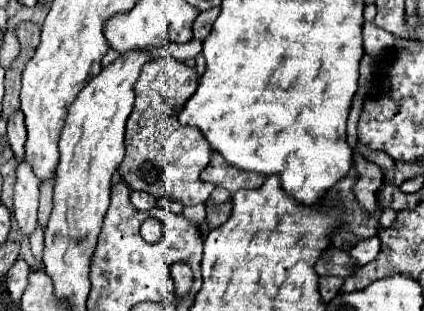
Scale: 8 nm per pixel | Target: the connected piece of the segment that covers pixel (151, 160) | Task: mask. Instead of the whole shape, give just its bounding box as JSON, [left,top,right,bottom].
[119,57,215,205]

